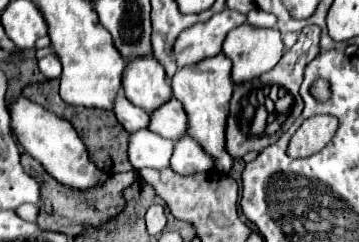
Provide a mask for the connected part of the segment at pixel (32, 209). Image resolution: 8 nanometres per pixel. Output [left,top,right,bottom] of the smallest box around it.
[17,204,39,222]

